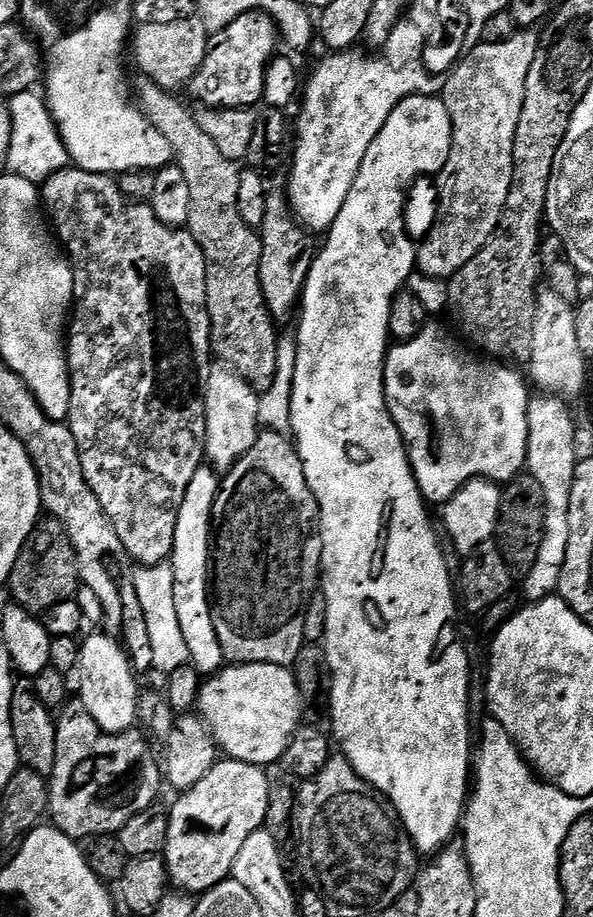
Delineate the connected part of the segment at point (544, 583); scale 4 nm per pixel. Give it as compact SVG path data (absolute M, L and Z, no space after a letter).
M540 394L531 397L527 410L527 475L534 478L542 489L543 496L543 538L538 556L525 571L522 592L527 603L536 603L553 595L558 589L562 570L565 567L566 545L569 537L568 507L573 482L576 480L574 454L573 417L564 407L561 397Z

